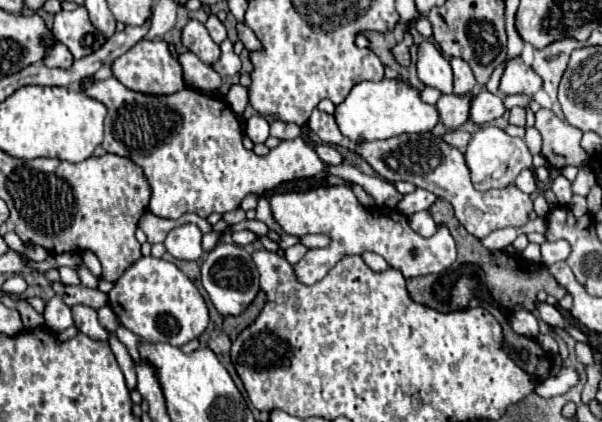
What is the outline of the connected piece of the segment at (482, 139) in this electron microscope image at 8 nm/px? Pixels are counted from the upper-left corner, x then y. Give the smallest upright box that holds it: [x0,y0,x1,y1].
[464,127,532,191]

